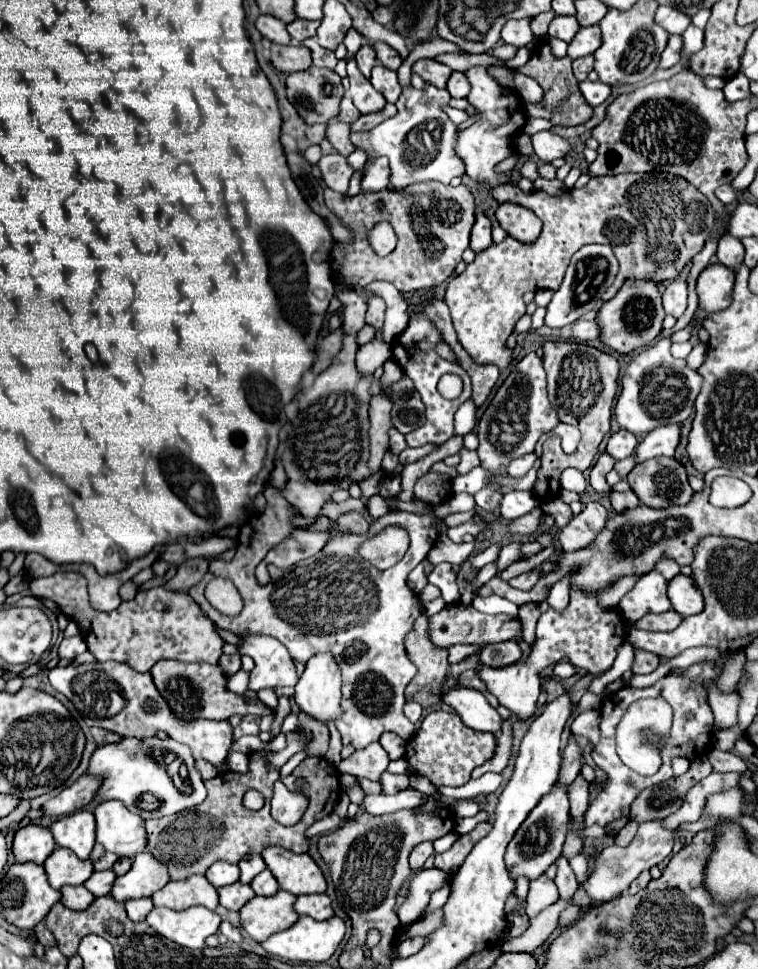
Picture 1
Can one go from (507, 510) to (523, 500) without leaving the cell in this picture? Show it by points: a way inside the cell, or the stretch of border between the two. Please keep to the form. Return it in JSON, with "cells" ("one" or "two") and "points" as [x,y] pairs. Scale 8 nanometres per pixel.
{"cells":"one","points":[[526,506]]}

